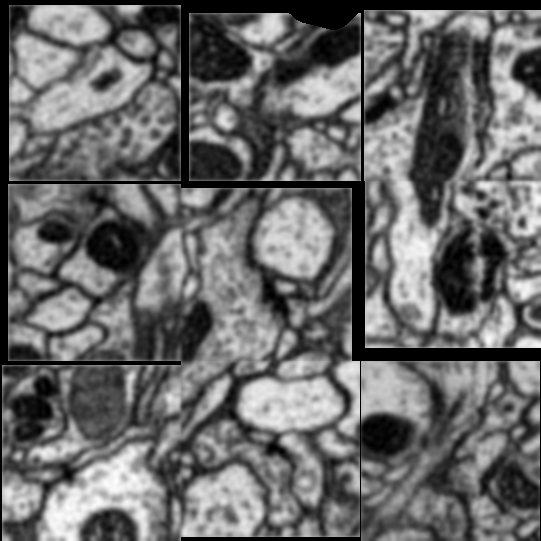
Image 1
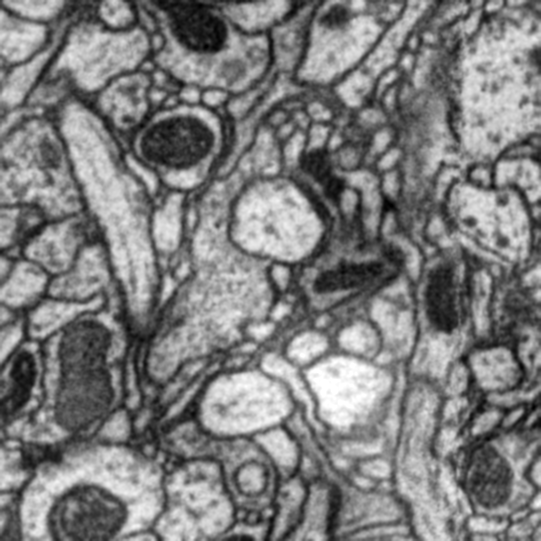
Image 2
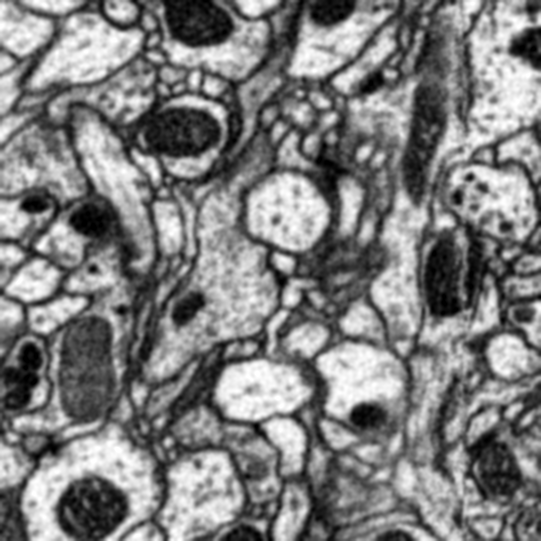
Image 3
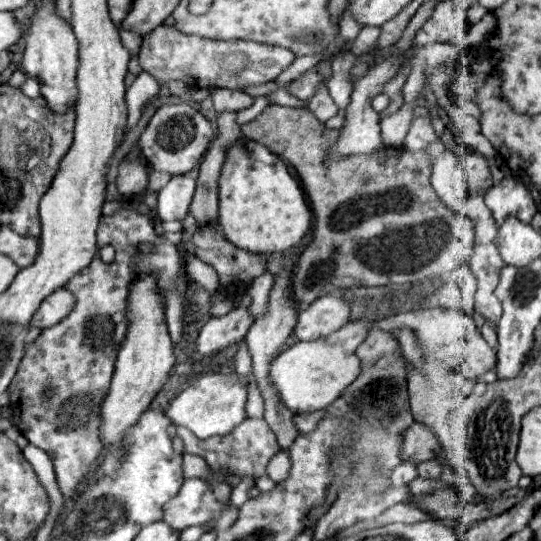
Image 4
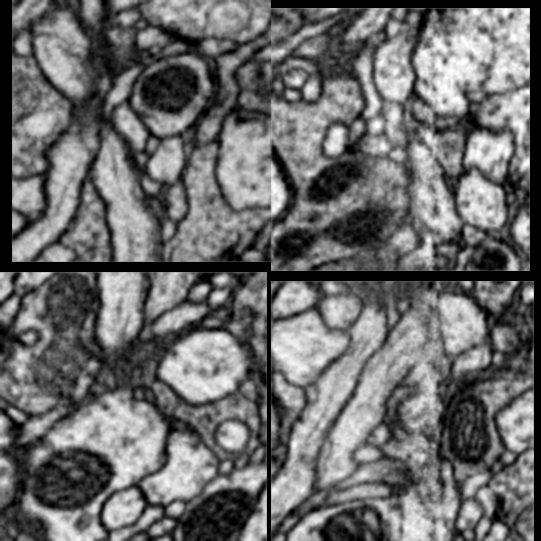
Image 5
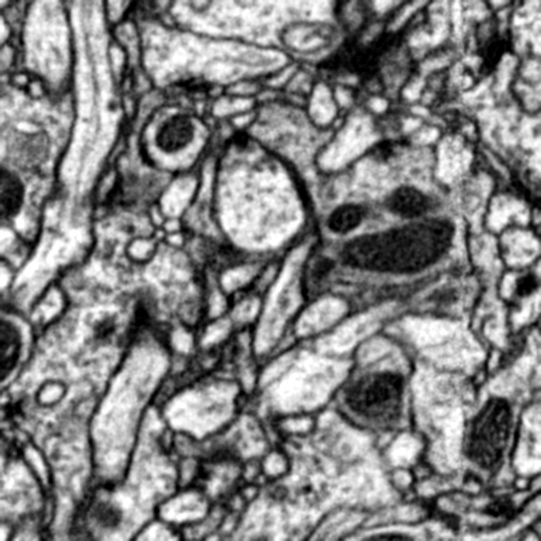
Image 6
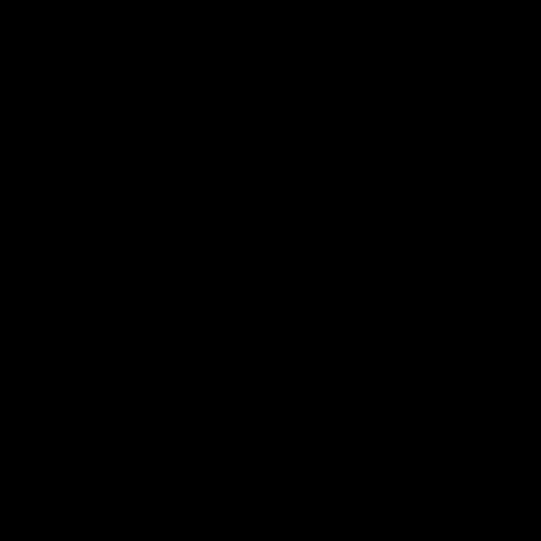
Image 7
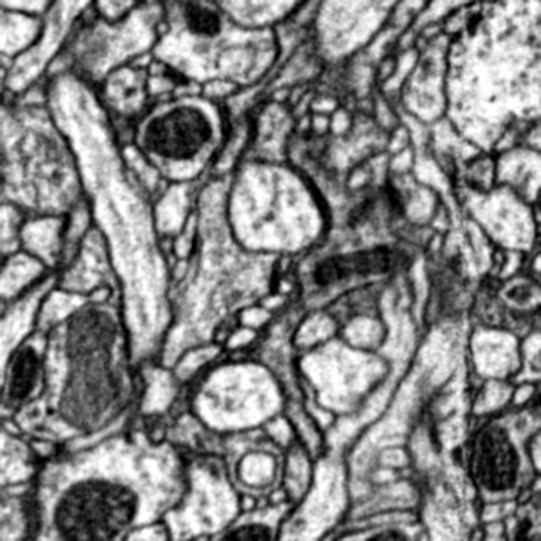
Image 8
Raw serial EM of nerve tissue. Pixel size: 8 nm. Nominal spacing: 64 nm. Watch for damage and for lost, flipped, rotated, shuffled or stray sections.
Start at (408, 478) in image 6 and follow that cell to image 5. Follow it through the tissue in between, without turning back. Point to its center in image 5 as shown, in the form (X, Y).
(379, 436)

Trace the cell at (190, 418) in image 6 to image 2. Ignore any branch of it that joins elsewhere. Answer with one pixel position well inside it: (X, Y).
(234, 404)

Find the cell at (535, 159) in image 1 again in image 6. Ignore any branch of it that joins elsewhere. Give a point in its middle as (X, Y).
(506, 208)

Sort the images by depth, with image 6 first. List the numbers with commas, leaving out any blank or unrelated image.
6, 4, 5, 8, 2, 3, 1

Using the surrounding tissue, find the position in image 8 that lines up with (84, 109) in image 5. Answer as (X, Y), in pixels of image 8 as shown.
(91, 154)

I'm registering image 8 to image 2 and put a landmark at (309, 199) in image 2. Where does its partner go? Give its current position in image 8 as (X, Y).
(312, 188)

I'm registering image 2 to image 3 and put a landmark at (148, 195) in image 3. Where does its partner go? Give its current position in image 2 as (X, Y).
(145, 204)

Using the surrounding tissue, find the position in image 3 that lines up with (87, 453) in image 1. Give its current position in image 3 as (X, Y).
(71, 424)

